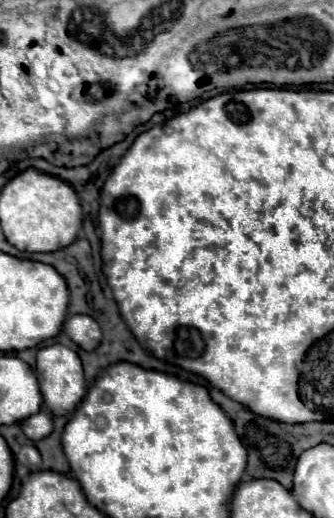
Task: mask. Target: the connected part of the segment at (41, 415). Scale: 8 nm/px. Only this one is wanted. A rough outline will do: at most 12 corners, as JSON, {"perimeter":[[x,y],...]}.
{"perimeter":[[45,411],[21,421],[21,429],[31,441],[53,431],[51,415]]}

